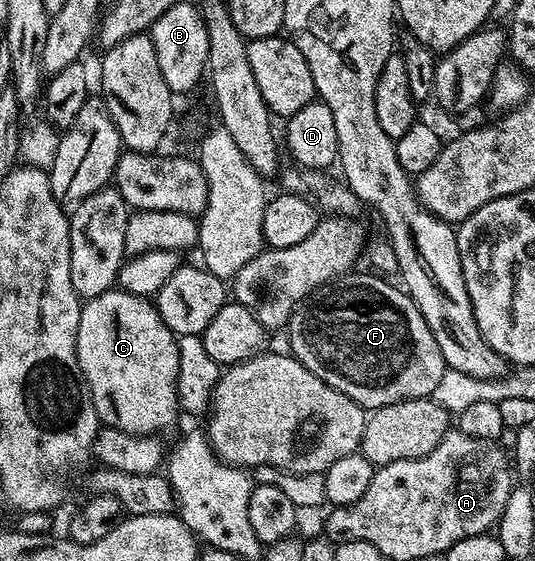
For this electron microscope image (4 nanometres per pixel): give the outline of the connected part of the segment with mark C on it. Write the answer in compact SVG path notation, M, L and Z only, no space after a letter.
M111 288L100 297L89 299L80 312L76 352L102 426L114 426L129 434L158 436L161 430L168 429L180 418L176 392L176 376L180 368L178 338L170 331L168 324L160 320L157 305L150 298L141 298L121 288Z

